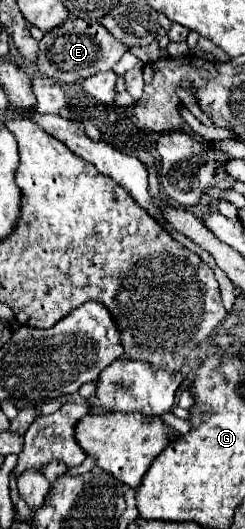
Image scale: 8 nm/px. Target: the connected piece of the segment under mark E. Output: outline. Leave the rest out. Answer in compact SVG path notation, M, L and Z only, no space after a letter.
M67 20L63 26L47 32L39 42L37 68L43 76L55 78L57 82L79 82L95 72L113 70L115 64L129 48L113 38L97 20Z

